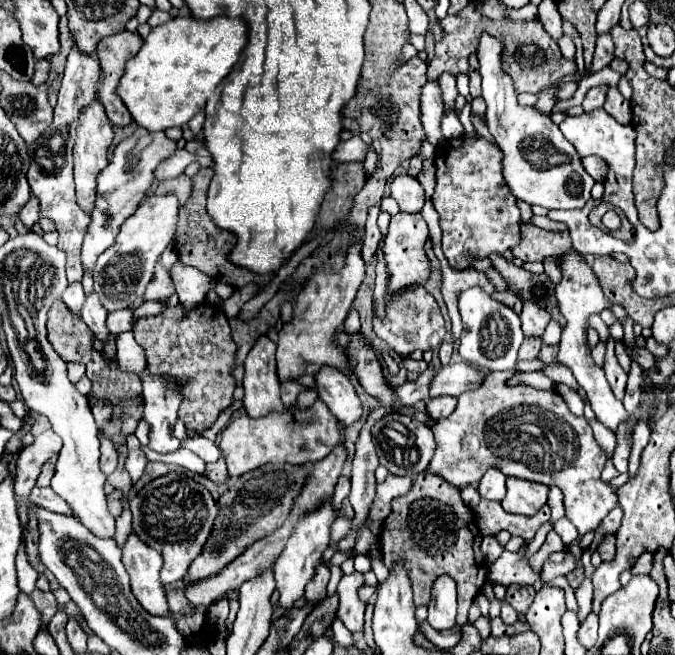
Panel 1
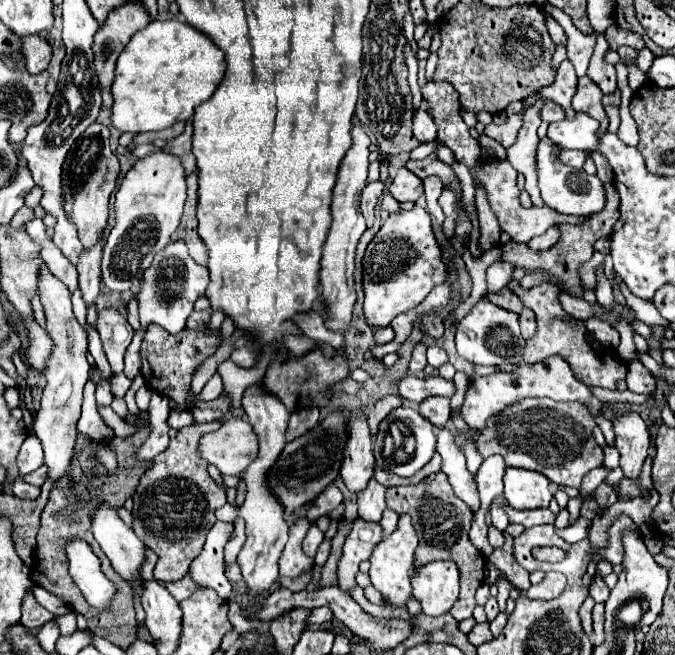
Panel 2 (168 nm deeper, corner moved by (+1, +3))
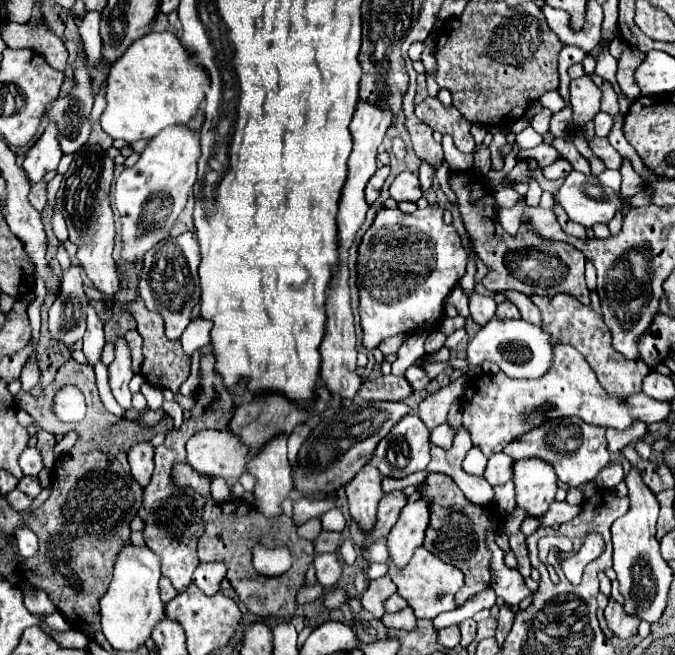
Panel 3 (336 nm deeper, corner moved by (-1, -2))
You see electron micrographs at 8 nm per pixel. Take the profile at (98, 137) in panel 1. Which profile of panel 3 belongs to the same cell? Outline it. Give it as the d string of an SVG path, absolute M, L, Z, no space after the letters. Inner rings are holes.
M86 143L70 163L60 189L56 193L56 209L64 215L68 225L70 241L78 245L78 261L84 267L90 281L98 291L106 295L114 295L118 289L116 263L112 259L114 247L114 215L110 207L110 185L114 177L114 161L108 157L106 149L98 143Z

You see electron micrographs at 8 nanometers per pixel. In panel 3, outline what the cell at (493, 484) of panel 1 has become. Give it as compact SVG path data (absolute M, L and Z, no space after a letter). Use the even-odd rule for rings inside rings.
M496 453L488 459L488 467L484 477L490 485L504 485L512 479L512 459L504 453Z

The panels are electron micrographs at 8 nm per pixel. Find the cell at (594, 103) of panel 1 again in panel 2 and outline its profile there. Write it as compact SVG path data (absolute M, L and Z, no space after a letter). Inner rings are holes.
M588 76L578 78L578 86L576 86L576 94L572 98L572 108L576 112L584 112L590 114L592 118L598 120L606 120L606 112L602 106L602 90L598 88L596 82L592 82Z

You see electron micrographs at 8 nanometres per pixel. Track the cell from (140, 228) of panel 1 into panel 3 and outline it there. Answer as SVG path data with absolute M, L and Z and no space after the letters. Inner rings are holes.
M168 127L154 137L142 151L134 167L126 167L114 185L114 205L122 223L122 255L124 265L142 267L142 257L160 241L164 241L176 217L188 201L188 193L196 183L196 161L200 159L200 133L188 127Z

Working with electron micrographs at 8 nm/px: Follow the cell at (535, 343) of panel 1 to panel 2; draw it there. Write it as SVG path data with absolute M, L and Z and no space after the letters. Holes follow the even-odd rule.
M524 308L520 312L520 328L522 328L522 338L524 340L534 336L534 332L536 332L536 318L534 318L534 312L530 312L530 308Z

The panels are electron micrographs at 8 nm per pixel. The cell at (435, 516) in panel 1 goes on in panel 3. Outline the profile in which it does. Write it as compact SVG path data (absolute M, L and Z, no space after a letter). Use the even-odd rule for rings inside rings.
M430 473L426 477L426 481L418 487L418 491L420 491L420 497L424 501L428 501L430 513L432 513L428 529L426 529L424 547L432 555L440 557L444 563L452 563L464 573L466 583L455 595L455 601L460 607L472 595L480 593L482 589L486 589L490 585L490 573L488 573L490 551L484 547L484 529L488 523L496 523L498 517L492 511L466 501L466 497L458 489L458 485L442 473Z

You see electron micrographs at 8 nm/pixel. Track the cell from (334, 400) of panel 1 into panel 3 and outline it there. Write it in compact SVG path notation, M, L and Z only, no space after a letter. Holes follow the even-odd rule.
M370 463L364 465L364 469L360 469L360 473L356 473L356 477L346 485L350 515L360 523L362 531L370 531L376 521L376 507L384 497L380 481L380 471Z

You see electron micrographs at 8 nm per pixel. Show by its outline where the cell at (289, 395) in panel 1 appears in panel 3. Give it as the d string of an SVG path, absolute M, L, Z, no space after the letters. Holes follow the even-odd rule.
M384 375L374 381L364 381L358 395L368 401L404 401L412 395L412 387L406 377Z

